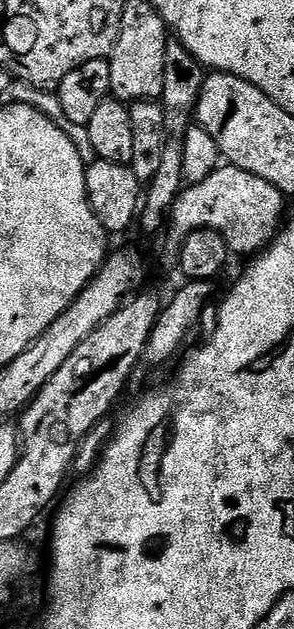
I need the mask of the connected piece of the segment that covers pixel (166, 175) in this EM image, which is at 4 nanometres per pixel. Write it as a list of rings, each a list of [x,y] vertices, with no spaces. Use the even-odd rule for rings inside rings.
[[[177,41],[167,42],[164,53],[164,89],[160,100],[166,122],[163,157],[160,169],[153,180],[148,183],[144,191],[144,206],[140,211],[140,227],[146,231],[161,232],[167,226],[168,216],[174,210],[174,202],[178,200],[178,193],[184,186],[182,166],[184,165],[184,137],[188,137],[188,129],[195,126],[198,114],[200,93],[208,81],[207,68],[184,49],[184,45]]]

